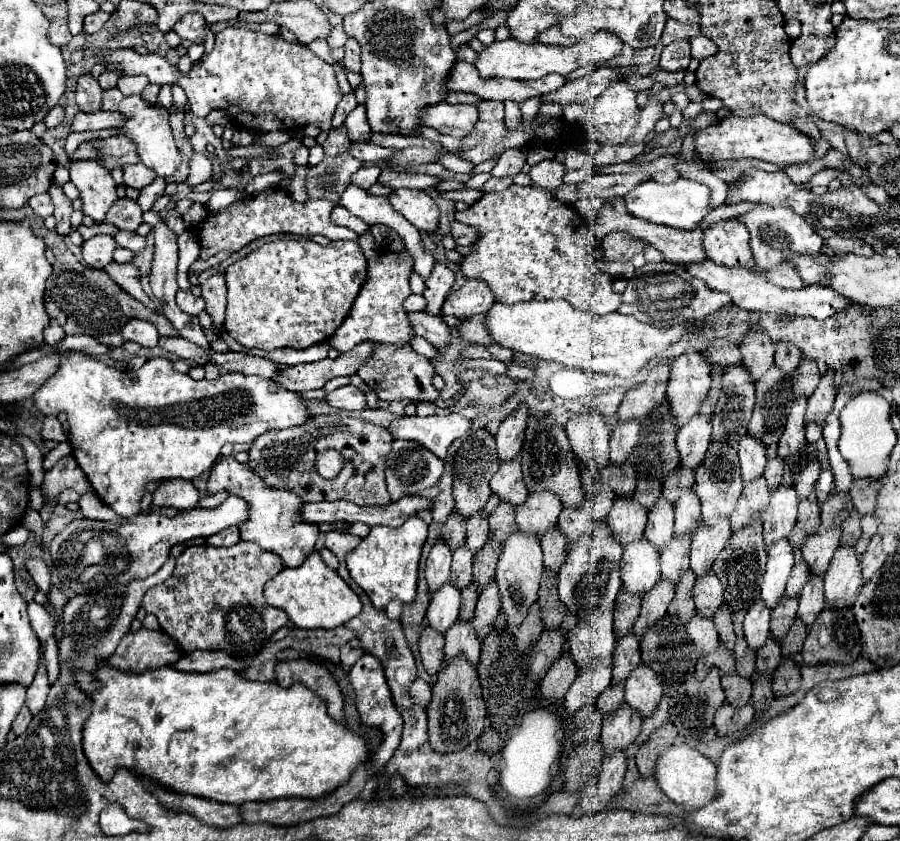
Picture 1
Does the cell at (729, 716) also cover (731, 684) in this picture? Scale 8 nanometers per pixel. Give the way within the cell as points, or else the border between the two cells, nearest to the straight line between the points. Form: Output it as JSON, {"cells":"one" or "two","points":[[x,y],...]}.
{"cells":"two","points":[[725,702],[727,704],[733,705],[734,707],[743,707],[744,705],[751,703]]}

